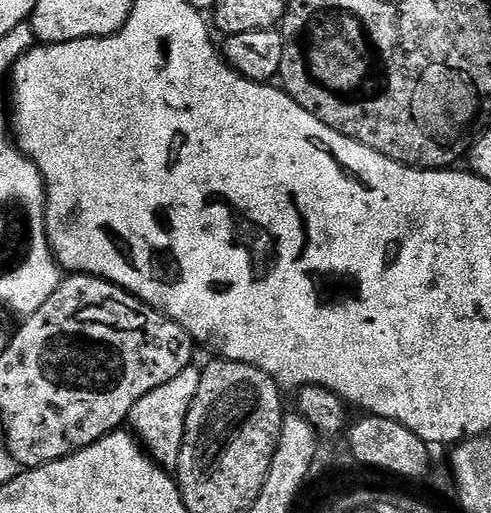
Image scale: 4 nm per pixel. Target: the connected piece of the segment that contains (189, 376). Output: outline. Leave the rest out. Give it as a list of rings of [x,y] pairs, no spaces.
[[[190,364],[182,371],[178,371],[178,375],[170,379],[170,383],[162,383],[162,387],[154,387],[154,391],[142,395],[142,399],[134,403],[132,414],[128,416],[127,424],[136,440],[162,469],[175,470],[178,455],[182,455],[186,415],[190,403],[194,403],[194,395],[198,395],[199,382],[200,369],[195,364]]]

